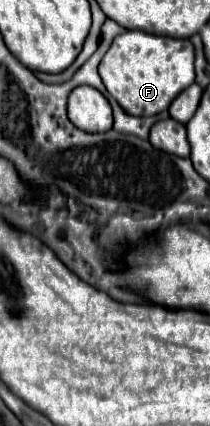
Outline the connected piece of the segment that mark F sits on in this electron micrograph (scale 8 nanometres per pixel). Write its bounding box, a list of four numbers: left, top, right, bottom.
[100,31,194,117]

